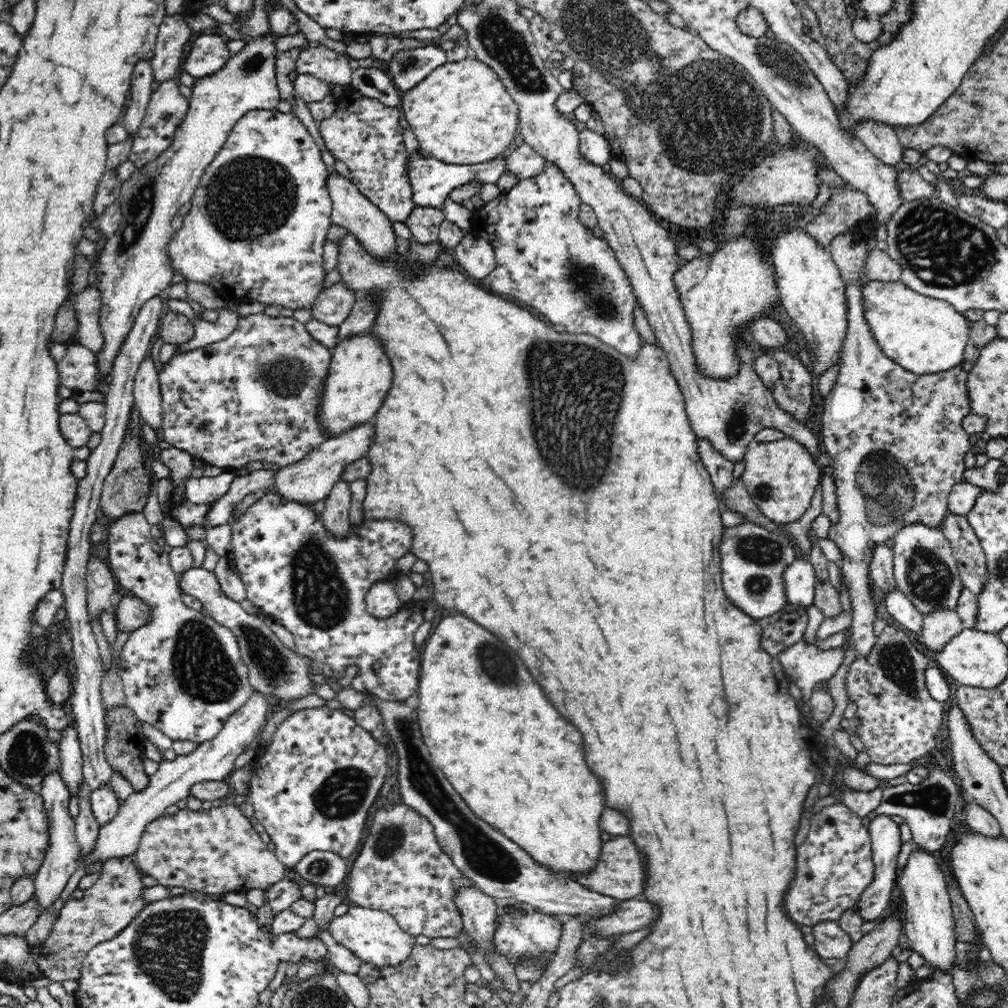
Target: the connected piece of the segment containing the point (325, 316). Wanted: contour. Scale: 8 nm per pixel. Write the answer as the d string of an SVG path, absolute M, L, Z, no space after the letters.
M334 283L330 288L318 293L310 308L310 314L312 319L339 327L350 316L356 299L346 285Z

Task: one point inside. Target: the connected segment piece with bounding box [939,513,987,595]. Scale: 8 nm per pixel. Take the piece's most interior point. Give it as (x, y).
(967, 550)

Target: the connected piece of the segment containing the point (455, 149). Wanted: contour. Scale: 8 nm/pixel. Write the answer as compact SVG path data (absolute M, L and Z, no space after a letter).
M478 59L447 62L435 68L424 80L404 94L400 105L402 117L414 132L419 148L446 164L480 164L508 152L518 136L519 108L501 78Z

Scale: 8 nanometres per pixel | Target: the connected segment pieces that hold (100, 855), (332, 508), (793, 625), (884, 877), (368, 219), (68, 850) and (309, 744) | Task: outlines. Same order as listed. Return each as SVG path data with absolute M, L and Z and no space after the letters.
M257 690L252 696L228 718L222 730L212 739L199 744L194 752L187 756L177 756L175 760L159 763L156 772L149 775L149 785L142 792L131 794L125 804L119 807L118 814L103 827L99 827L98 840L93 853L84 860L84 864L104 862L108 858L122 858L136 852L142 833L148 824L162 817L164 809L171 804L183 805L192 784L204 781L227 780L228 774L234 768L234 760L240 756L254 741L258 740L268 716L268 699Z
M337 481L336 485L325 498L326 509L321 522L328 535L343 539L349 535L352 526L349 522L350 490L348 482Z
M787 604L772 616L758 619L762 627L760 645L768 654L777 657L786 646L804 637L808 624L806 607Z
M878 815L871 819L869 825L869 835L871 836L872 860L874 863L874 878L872 882L862 892L860 900L856 902L856 913L864 922L878 922L889 908L891 890L895 884L896 862L900 852L900 825L891 816Z
M330 169L326 180L326 189L332 201L331 219L334 224L346 228L352 235L378 258L392 258L398 252L396 246L396 234L392 229L391 220L372 204L346 176L337 173L335 169Z
M59 771L49 774L43 780L40 793L43 798L46 819L48 819L48 848L46 848L40 868L34 874L34 884L35 898L43 910L60 896L64 886L68 884L70 876L78 870L79 844L75 837L75 819L68 811L70 793L66 783L60 779Z
M326 705L314 708L304 708L290 714L280 726L277 727L270 745L261 750L259 756L255 759L259 769L252 774L249 788L249 800L253 806L253 816L259 820L259 829L265 836L276 845L275 855L278 860L288 868L294 868L306 854L312 851L334 852L342 859L352 856L360 848L364 830L366 830L366 820L370 816L370 808L378 798L378 793L386 780L388 772L388 753L386 749L378 743L374 737L365 728L358 725L354 719L344 714L342 709L333 709Z

